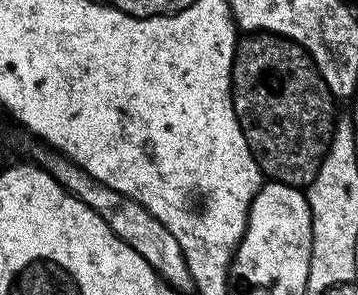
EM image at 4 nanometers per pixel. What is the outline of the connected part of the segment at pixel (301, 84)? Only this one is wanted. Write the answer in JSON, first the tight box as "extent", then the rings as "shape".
{"extent":[232,33,338,185],"shape":[[[248,33],[241,36],[236,42],[236,54],[232,60],[232,102],[242,135],[246,135],[246,143],[261,174],[287,185],[311,185],[322,167],[322,159],[328,153],[338,116],[337,102],[330,87],[326,87],[322,75],[316,70],[312,56],[295,41],[287,41],[276,33]]]}

